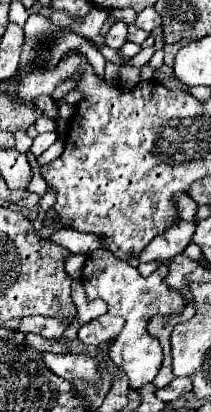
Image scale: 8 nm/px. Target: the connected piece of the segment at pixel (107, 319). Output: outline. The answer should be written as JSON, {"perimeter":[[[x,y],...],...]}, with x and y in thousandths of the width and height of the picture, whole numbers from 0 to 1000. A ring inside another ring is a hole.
{"perimeter":[[[493,762],[474,772],[445,772],[427,777],[417,786],[398,786],[379,801],[370,801],[370,820],[398,830],[398,835],[436,835],[436,840],[464,840],[502,825],[531,825],[569,811],[588,791],[588,772],[569,767],[531,767],[531,762]]]}

